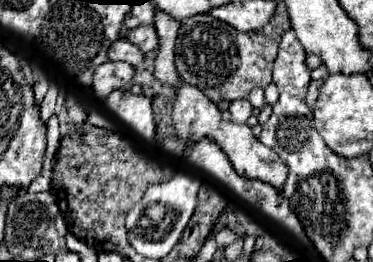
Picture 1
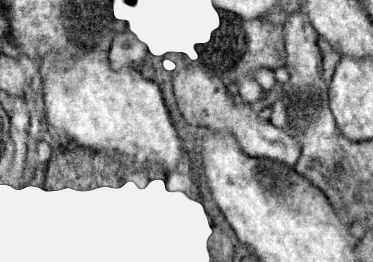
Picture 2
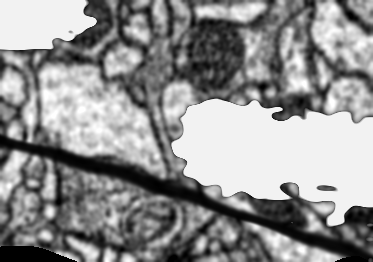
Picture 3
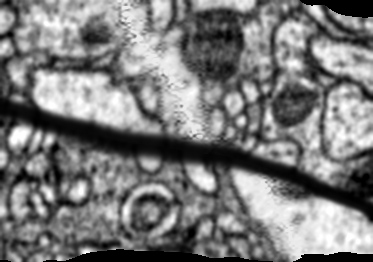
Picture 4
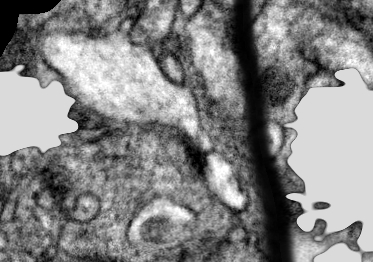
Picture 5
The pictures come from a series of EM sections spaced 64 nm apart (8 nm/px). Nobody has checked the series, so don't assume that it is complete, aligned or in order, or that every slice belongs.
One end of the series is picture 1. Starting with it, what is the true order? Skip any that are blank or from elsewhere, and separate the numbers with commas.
1, 2, 3, 4, 5

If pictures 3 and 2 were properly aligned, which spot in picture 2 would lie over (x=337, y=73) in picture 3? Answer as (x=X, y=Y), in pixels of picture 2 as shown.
(x=344, y=59)

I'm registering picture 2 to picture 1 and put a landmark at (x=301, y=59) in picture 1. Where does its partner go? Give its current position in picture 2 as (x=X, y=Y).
(x=313, y=41)

